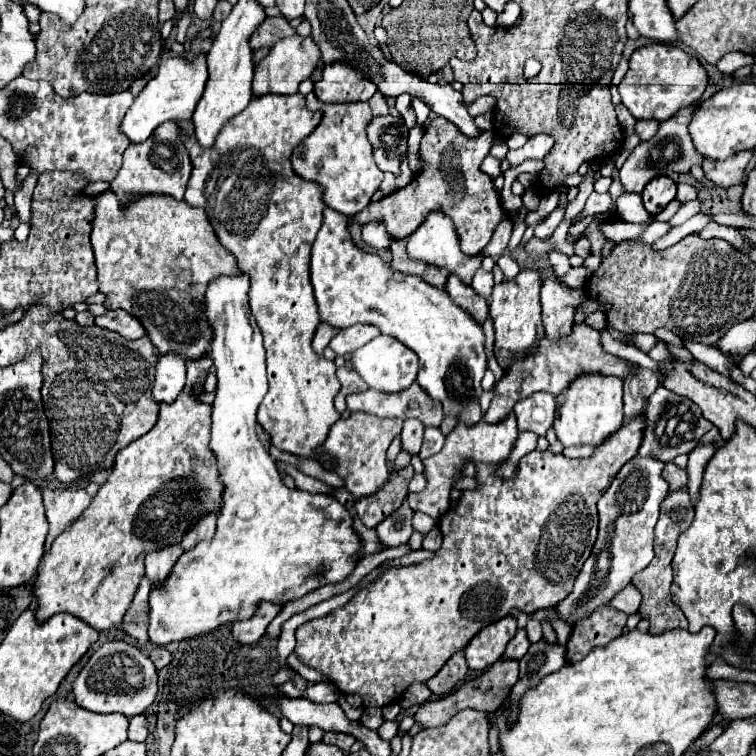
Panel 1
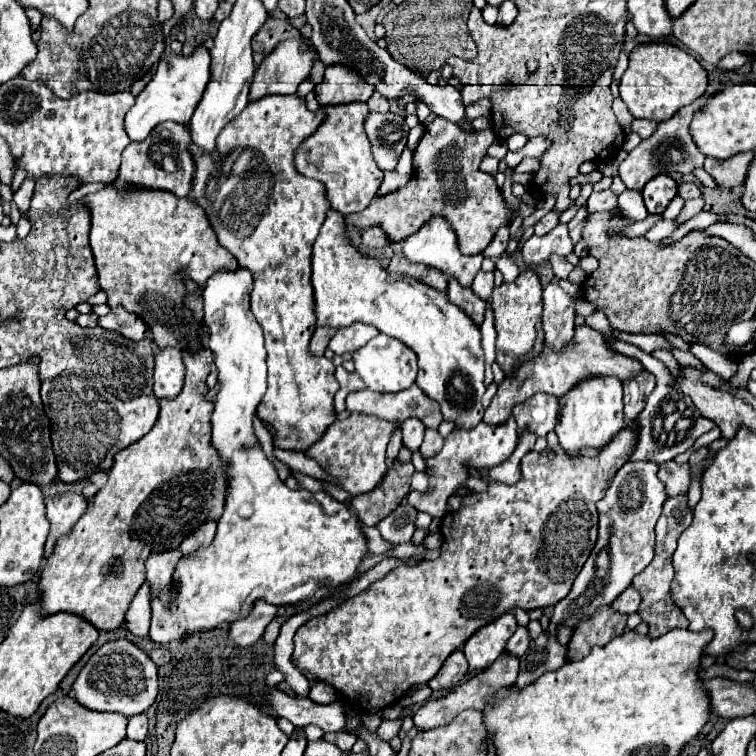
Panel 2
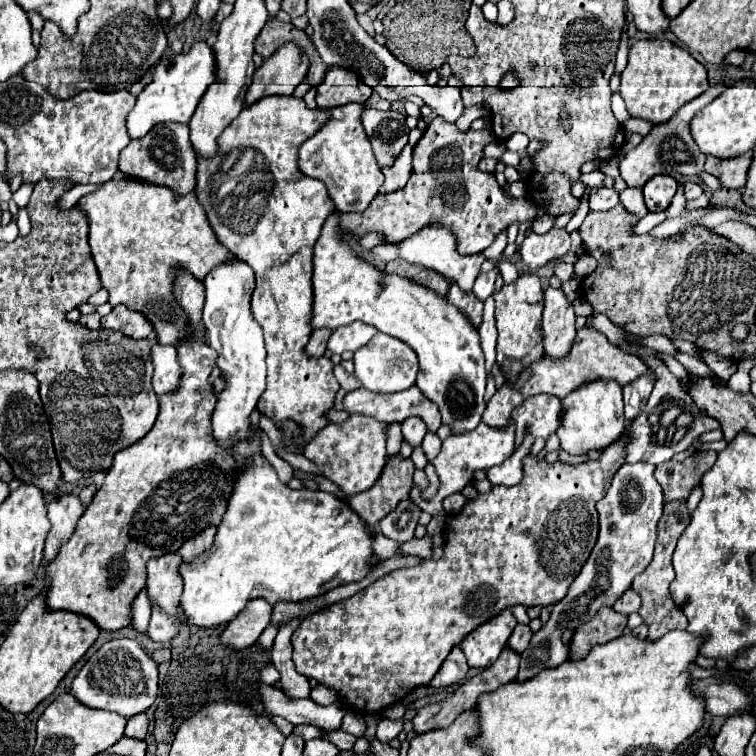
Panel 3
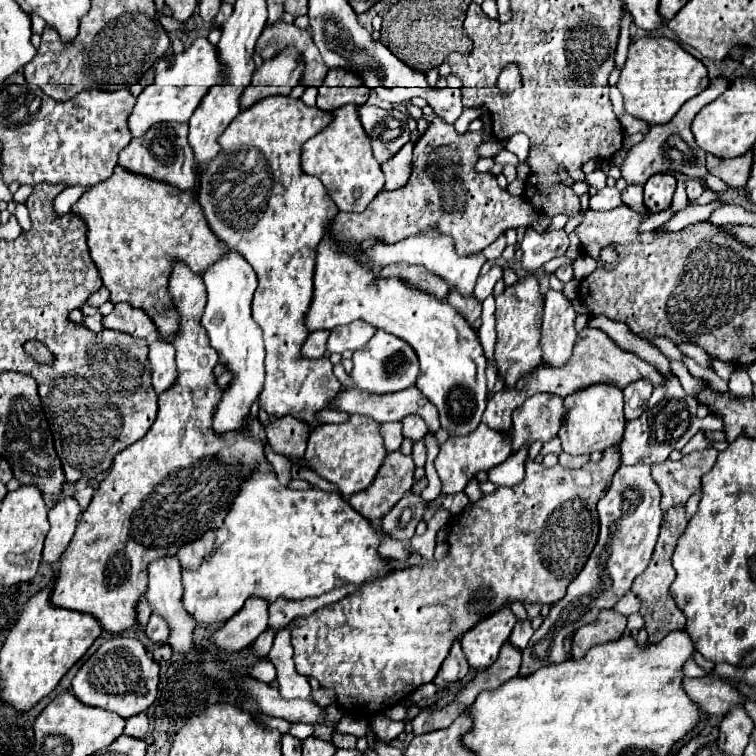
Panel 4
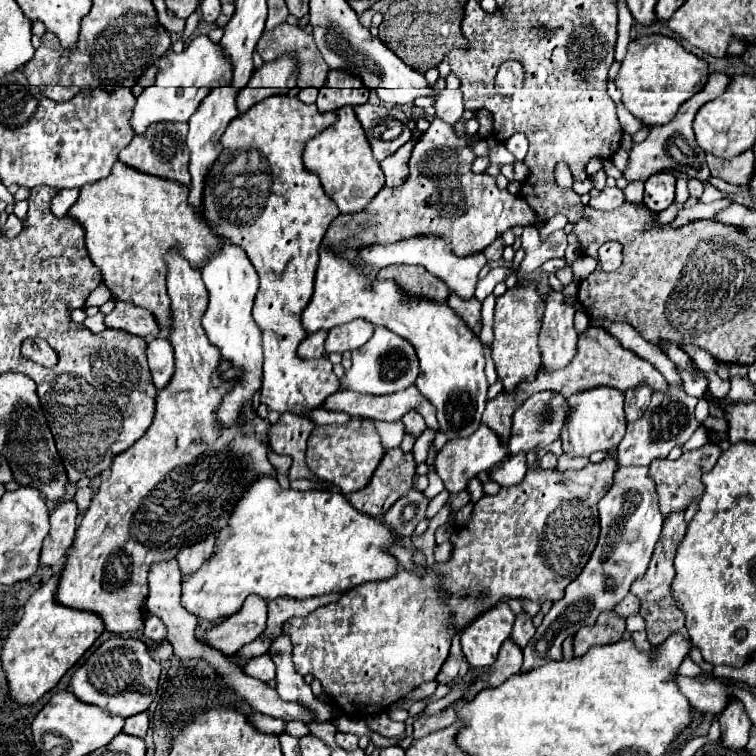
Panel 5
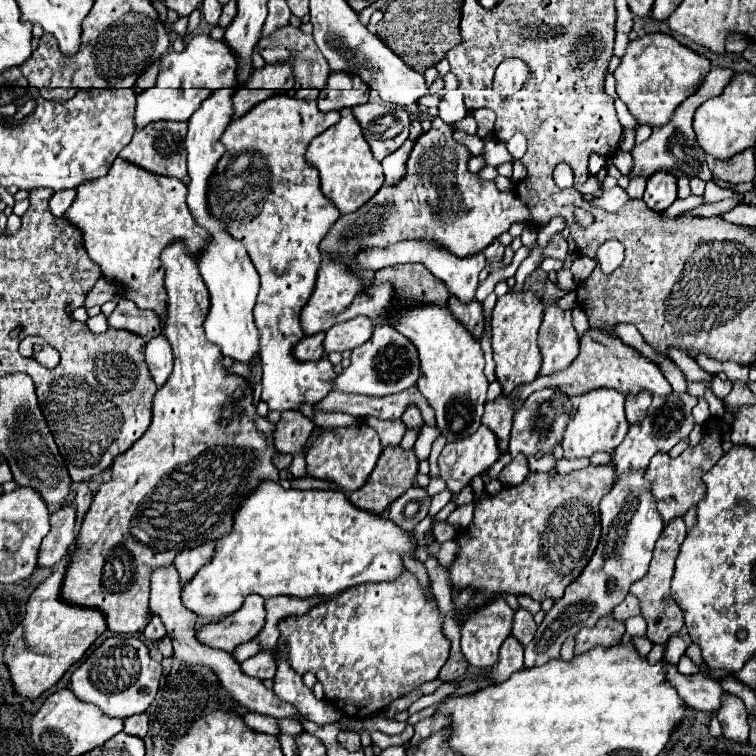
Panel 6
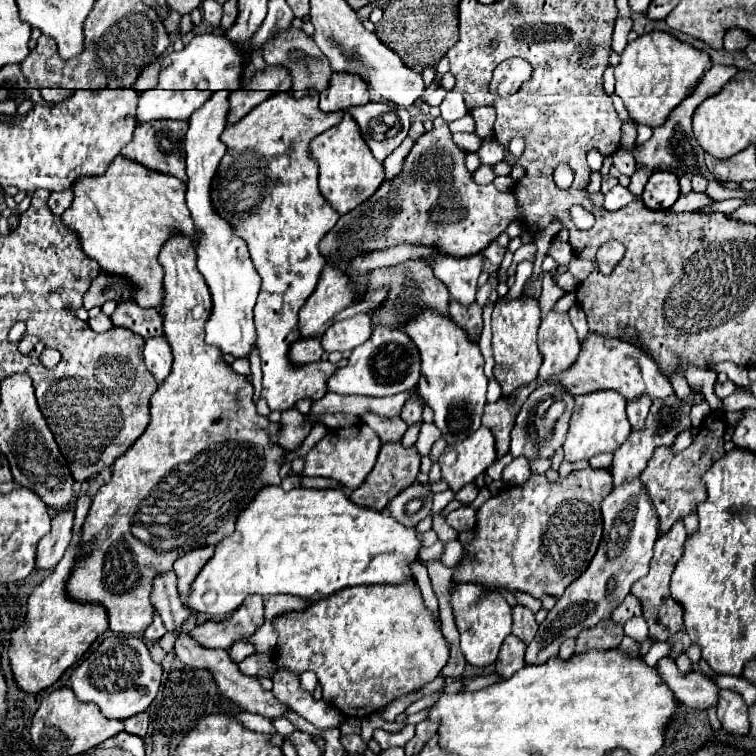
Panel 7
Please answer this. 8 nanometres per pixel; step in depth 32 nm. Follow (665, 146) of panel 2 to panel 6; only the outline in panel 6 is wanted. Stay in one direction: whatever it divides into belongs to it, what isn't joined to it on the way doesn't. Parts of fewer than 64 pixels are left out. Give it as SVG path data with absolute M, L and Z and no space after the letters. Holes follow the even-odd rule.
M714 68L708 72L704 84L698 88L696 94L692 94L688 100L684 100L684 104L680 104L680 108L676 110L676 114L672 116L672 120L666 124L666 126L658 126L658 128L652 128L652 136L642 142L642 144L636 144L632 148L632 160L634 160L634 168L644 168L644 170L652 170L652 172L630 172L628 178L636 178L636 176L652 176L654 172L660 172L660 170L678 170L678 172L684 172L686 176L696 176L704 182L710 182L712 180L712 174L706 166L706 152L698 146L696 138L694 138L694 130L692 130L692 116L696 112L696 108L700 104L704 104L706 100L714 98L714 96L720 96L722 90L726 88L726 84L730 82L730 78L734 76L732 70L726 70L726 68Z

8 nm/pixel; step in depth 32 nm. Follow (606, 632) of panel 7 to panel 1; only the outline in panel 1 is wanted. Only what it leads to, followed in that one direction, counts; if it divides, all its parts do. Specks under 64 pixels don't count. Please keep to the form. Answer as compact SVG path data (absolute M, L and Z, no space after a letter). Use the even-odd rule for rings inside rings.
M606 604L606 606L598 606L588 618L578 620L566 644L568 662L578 662L592 648L606 646L614 638L618 638L624 632L626 618L628 616L624 612L618 612Z

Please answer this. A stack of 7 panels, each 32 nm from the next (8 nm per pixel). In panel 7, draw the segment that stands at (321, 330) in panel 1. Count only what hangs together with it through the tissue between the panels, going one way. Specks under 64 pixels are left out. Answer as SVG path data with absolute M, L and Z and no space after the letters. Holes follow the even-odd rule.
M314 336L314 338L302 338L298 340L298 344L294 344L290 348L290 360L294 364L308 364L308 362L318 362L324 354L322 344L320 344L322 336Z

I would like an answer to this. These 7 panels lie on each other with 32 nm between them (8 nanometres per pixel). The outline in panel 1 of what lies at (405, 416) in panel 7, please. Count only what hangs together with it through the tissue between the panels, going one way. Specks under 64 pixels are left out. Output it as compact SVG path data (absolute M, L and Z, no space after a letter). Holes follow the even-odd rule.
M408 418L404 422L400 440L402 440L402 450L406 450L408 454L420 454L420 446L422 446L422 432L424 432L424 424L420 424L420 420L416 418Z

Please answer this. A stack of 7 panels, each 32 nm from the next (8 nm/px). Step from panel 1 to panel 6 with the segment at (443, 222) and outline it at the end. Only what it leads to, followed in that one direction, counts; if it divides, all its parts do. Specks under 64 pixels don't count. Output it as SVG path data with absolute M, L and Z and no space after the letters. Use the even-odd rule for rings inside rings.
M404 240L398 244L386 246L386 248L362 250L356 256L356 262L358 262L360 270L366 270L366 268L380 270L380 268L388 268L388 266L396 266L396 264L408 264L408 262L424 264L436 278L440 278L448 286L451 295L456 296L462 302L470 302L472 298L475 298L479 274L485 267L486 258L482 252L464 258L454 256L436 240Z

